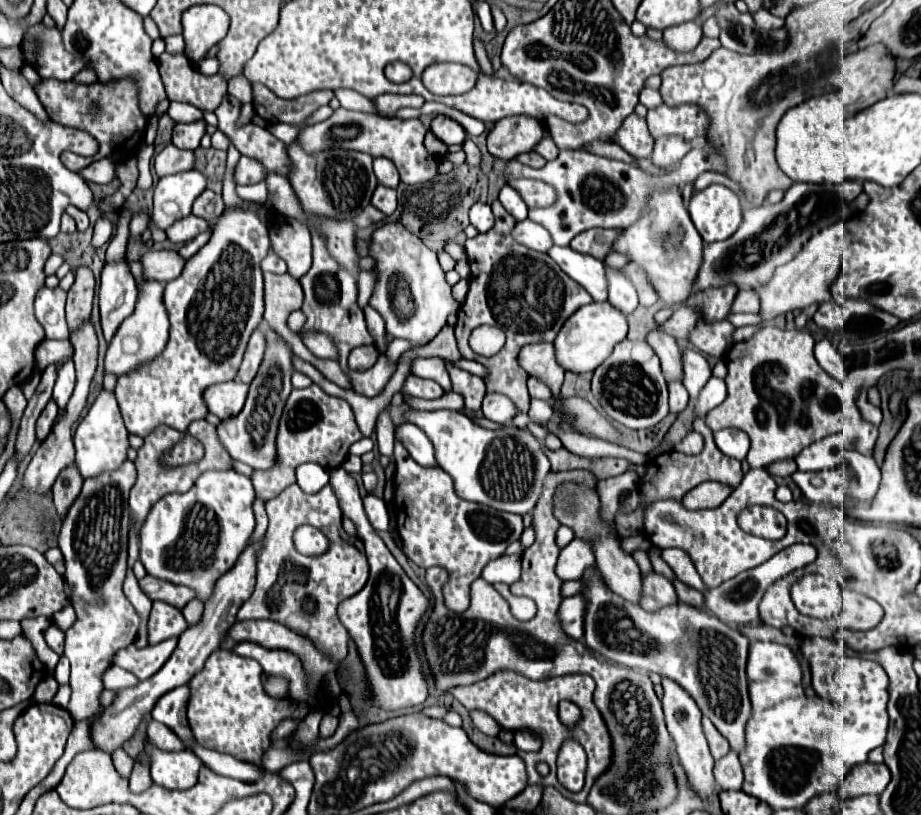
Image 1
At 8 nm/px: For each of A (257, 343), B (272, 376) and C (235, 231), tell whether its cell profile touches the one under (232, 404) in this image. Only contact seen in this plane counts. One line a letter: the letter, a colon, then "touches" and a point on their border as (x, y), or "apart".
A: touches (242, 381)
B: touches (241, 408)
C: touches (208, 387)

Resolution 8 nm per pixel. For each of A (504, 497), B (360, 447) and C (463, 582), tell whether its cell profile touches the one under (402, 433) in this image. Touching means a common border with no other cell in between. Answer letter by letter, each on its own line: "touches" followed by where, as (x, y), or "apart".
A: touches (427, 439)
B: apart
C: touches (412, 457)

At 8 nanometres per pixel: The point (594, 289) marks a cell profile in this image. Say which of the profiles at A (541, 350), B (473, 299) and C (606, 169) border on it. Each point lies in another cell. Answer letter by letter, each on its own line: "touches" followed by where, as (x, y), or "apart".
A: apart
B: touches (569, 276)
C: touches (560, 245)

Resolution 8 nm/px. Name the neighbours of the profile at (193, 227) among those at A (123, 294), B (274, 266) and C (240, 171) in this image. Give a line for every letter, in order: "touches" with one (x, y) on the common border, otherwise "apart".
A: apart
B: apart
C: apart

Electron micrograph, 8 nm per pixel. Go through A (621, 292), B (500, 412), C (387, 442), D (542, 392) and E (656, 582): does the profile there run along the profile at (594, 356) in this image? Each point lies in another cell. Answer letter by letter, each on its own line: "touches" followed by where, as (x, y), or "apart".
A: touches (616, 309)
B: apart
C: apart
D: apart
E: apart

